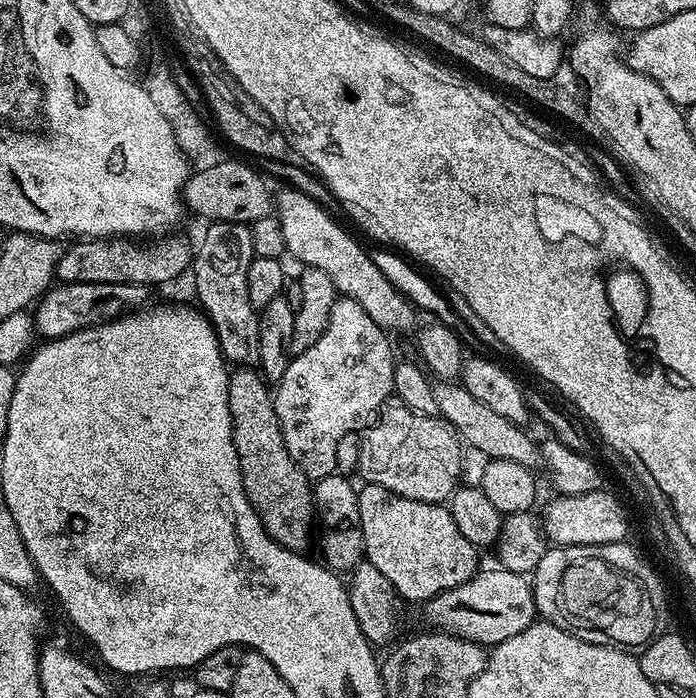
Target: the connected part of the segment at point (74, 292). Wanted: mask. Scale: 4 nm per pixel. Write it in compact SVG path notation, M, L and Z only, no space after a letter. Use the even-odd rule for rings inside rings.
M86 282L85 284L57 283L49 287L48 291L40 297L34 308L34 328L37 333L44 335L45 341L57 340L63 336L74 334L83 328L94 328L98 324L104 324L107 320L116 320L127 312L137 311L149 303L153 289L146 284L99 284L98 282Z

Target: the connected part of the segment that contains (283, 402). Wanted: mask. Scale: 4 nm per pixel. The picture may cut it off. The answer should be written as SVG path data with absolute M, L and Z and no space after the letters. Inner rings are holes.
M337 298L330 310L330 322L322 330L322 338L314 342L304 352L295 353L288 361L286 374L275 385L274 399L280 429L290 450L290 458L315 482L336 472L334 454L338 451L338 441L351 432L363 433L376 423L380 410L393 395L392 383L397 361L392 360L392 344L389 333L379 328L358 306L358 302L347 298Z

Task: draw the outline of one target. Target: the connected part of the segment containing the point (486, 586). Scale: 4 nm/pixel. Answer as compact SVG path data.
M499 566L481 567L470 579L462 582L462 586L430 598L423 608L424 616L432 623L429 625L433 629L485 646L506 642L506 638L522 634L522 630L538 620L529 577L519 576Z

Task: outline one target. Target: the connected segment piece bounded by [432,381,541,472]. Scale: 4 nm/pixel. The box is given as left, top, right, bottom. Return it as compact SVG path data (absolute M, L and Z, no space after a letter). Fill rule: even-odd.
M437 381L433 385L437 413L449 422L459 435L459 439L469 447L482 450L489 459L516 461L519 465L537 471L540 463L539 443L532 440L519 425L495 414L494 410L479 402L462 384L451 381Z

